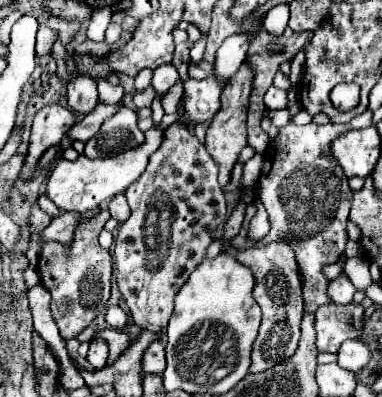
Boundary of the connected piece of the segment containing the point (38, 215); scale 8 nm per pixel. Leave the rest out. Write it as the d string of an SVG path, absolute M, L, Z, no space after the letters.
M36 206L36 208L32 208L32 216L30 216L30 232L42 232L48 224L50 224L50 216L44 212L44 210L40 210L40 206Z

